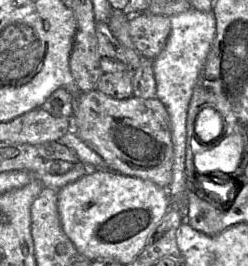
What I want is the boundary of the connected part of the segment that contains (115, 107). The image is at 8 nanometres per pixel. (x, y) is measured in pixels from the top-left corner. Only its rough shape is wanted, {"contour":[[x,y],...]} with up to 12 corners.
{"contour":[[156,97],[73,101],[75,133],[112,172],[168,189],[170,118]]}

